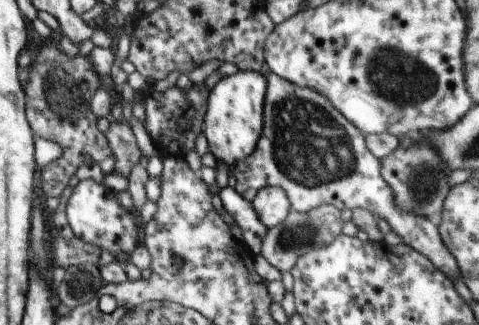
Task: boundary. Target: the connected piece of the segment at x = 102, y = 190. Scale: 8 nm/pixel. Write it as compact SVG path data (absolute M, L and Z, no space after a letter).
M94 180L74 181L74 187L71 197L69 197L66 207L67 219L73 233L92 245L98 246L101 251L106 249L110 251L117 259L117 254L121 251L130 255L133 249L137 247L137 227L136 214L131 210L127 210L118 200L117 193L114 193L110 188L107 188L103 183L98 183Z

